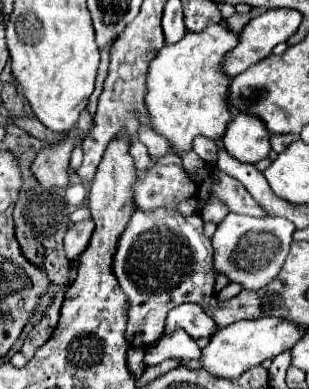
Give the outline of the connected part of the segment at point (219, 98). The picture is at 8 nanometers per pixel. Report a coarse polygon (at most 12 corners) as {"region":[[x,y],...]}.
{"region":[[224,20],[164,46],[148,70],[152,128],[176,150],[232,114]]}

